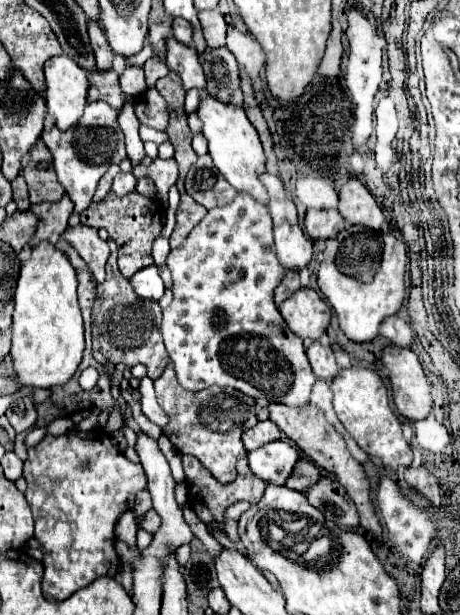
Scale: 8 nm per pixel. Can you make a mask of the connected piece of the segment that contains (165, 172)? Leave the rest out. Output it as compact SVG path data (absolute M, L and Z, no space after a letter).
M174 158L154 160L150 166L136 166L132 172L136 178L150 178L158 192L156 200L162 202L162 206L168 206L168 190L178 180L178 164Z

